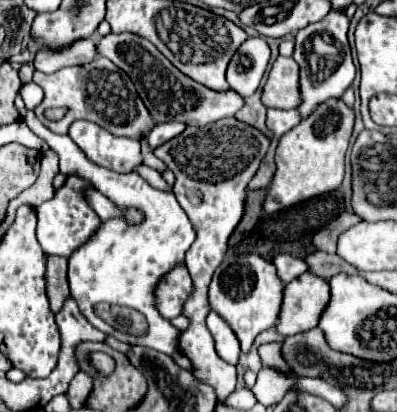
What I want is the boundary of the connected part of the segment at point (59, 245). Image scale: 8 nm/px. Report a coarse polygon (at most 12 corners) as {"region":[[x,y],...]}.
{"region":[[69,176],[37,208],[45,254],[67,258],[101,220],[81,196]]}

